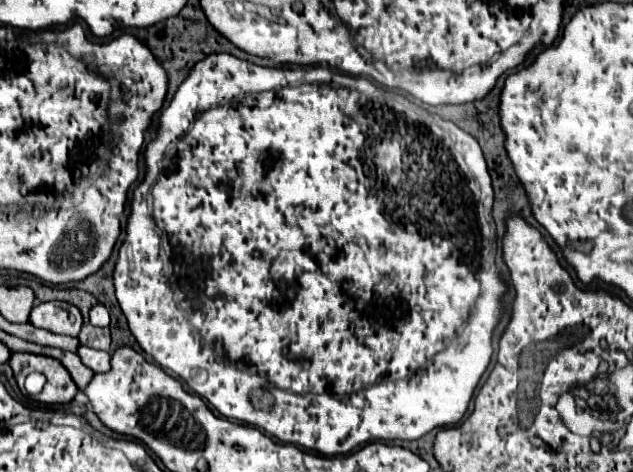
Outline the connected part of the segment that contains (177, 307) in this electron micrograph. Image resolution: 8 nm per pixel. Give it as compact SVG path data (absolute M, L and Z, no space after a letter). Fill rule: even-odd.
M210 54L190 70L170 106L160 114L156 136L144 150L144 168L144 180L134 188L126 238L114 266L116 298L142 350L160 366L186 380L186 384L220 414L262 428L280 442L300 444L324 456L348 454L376 440L418 440L434 428L454 426L462 420L490 364L494 352L492 336L502 318L502 296L508 292L494 260L498 248L492 218L494 196L482 196L482 190L492 190L492 180L482 148L474 136L454 122L424 110L406 96L360 76L332 74L322 66L302 70L270 68L232 54ZM396 98L404 98L404 114L408 114L404 130L396 130L396 114L400 114ZM256 240L260 244L260 258L236 260L236 250L254 250Z

